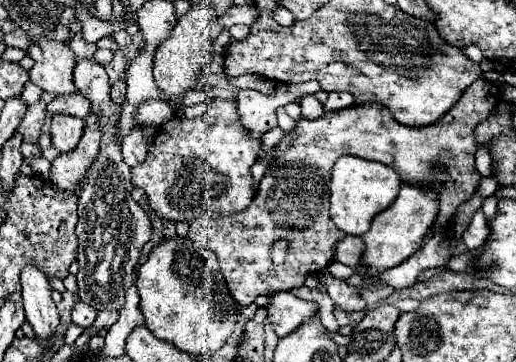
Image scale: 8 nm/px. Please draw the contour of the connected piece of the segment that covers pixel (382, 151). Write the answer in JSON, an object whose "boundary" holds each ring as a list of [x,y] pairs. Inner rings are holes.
{"boundary":[[[479,77],[439,121],[425,127],[405,127],[397,123],[391,111],[377,101],[351,105],[333,113],[325,111],[323,117],[313,121],[299,119],[295,129],[285,133],[275,145],[269,163],[271,173],[259,183],[251,205],[233,215],[207,213],[195,217],[189,223],[189,239],[197,247],[213,249],[217,253],[229,293],[241,307],[251,305],[259,295],[271,295],[275,289],[289,291],[301,287],[307,275],[323,271],[329,261],[333,261],[335,243],[345,237],[345,233],[331,221],[327,183],[335,161],[347,153],[389,165],[405,183],[421,187],[431,185],[431,191],[437,191],[439,217],[425,237],[429,239],[433,231],[447,227],[455,209],[475,193],[481,175],[473,165],[473,155],[477,151],[473,129],[491,115],[499,101],[499,89]],[[437,163],[441,163],[449,175],[445,185],[435,181],[433,169]],[[279,237],[291,239],[283,265],[271,261],[271,241]]]}

